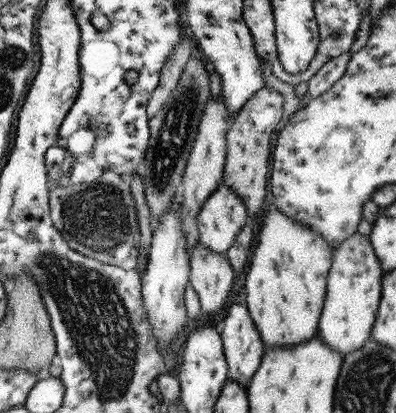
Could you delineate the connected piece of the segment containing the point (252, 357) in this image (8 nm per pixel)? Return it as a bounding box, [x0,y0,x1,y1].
[219,301,266,388]

